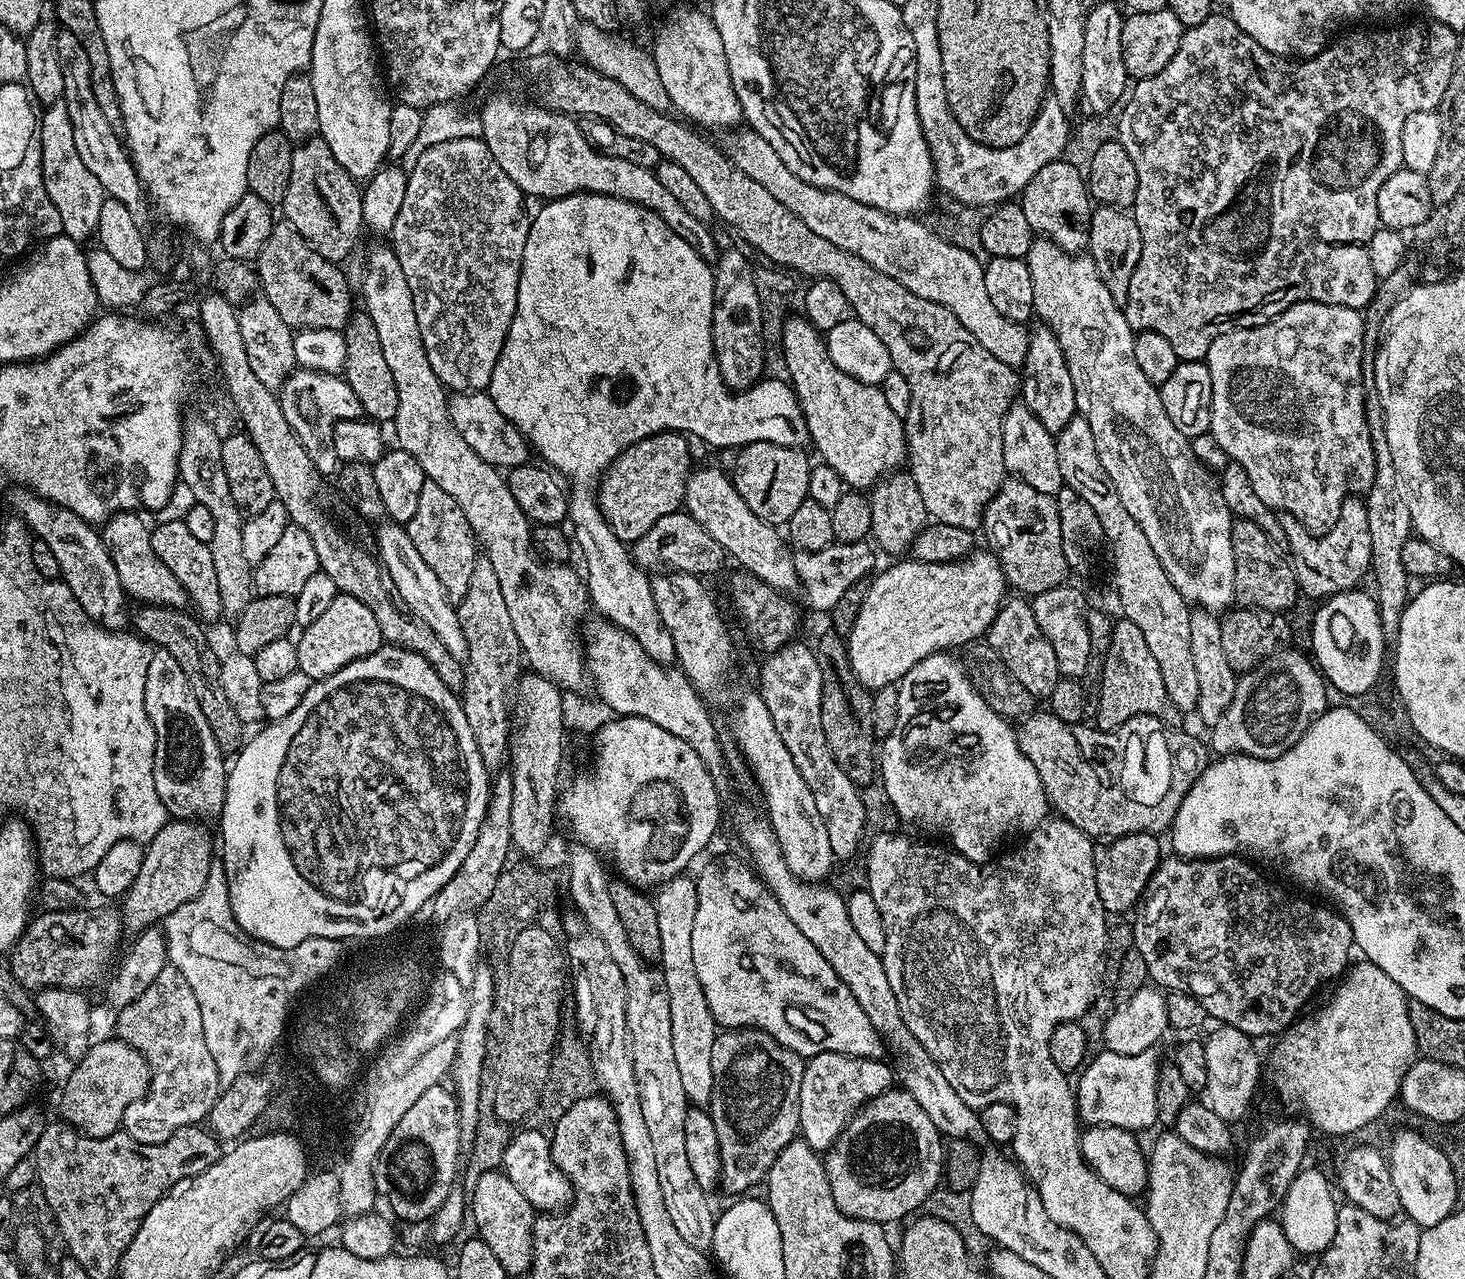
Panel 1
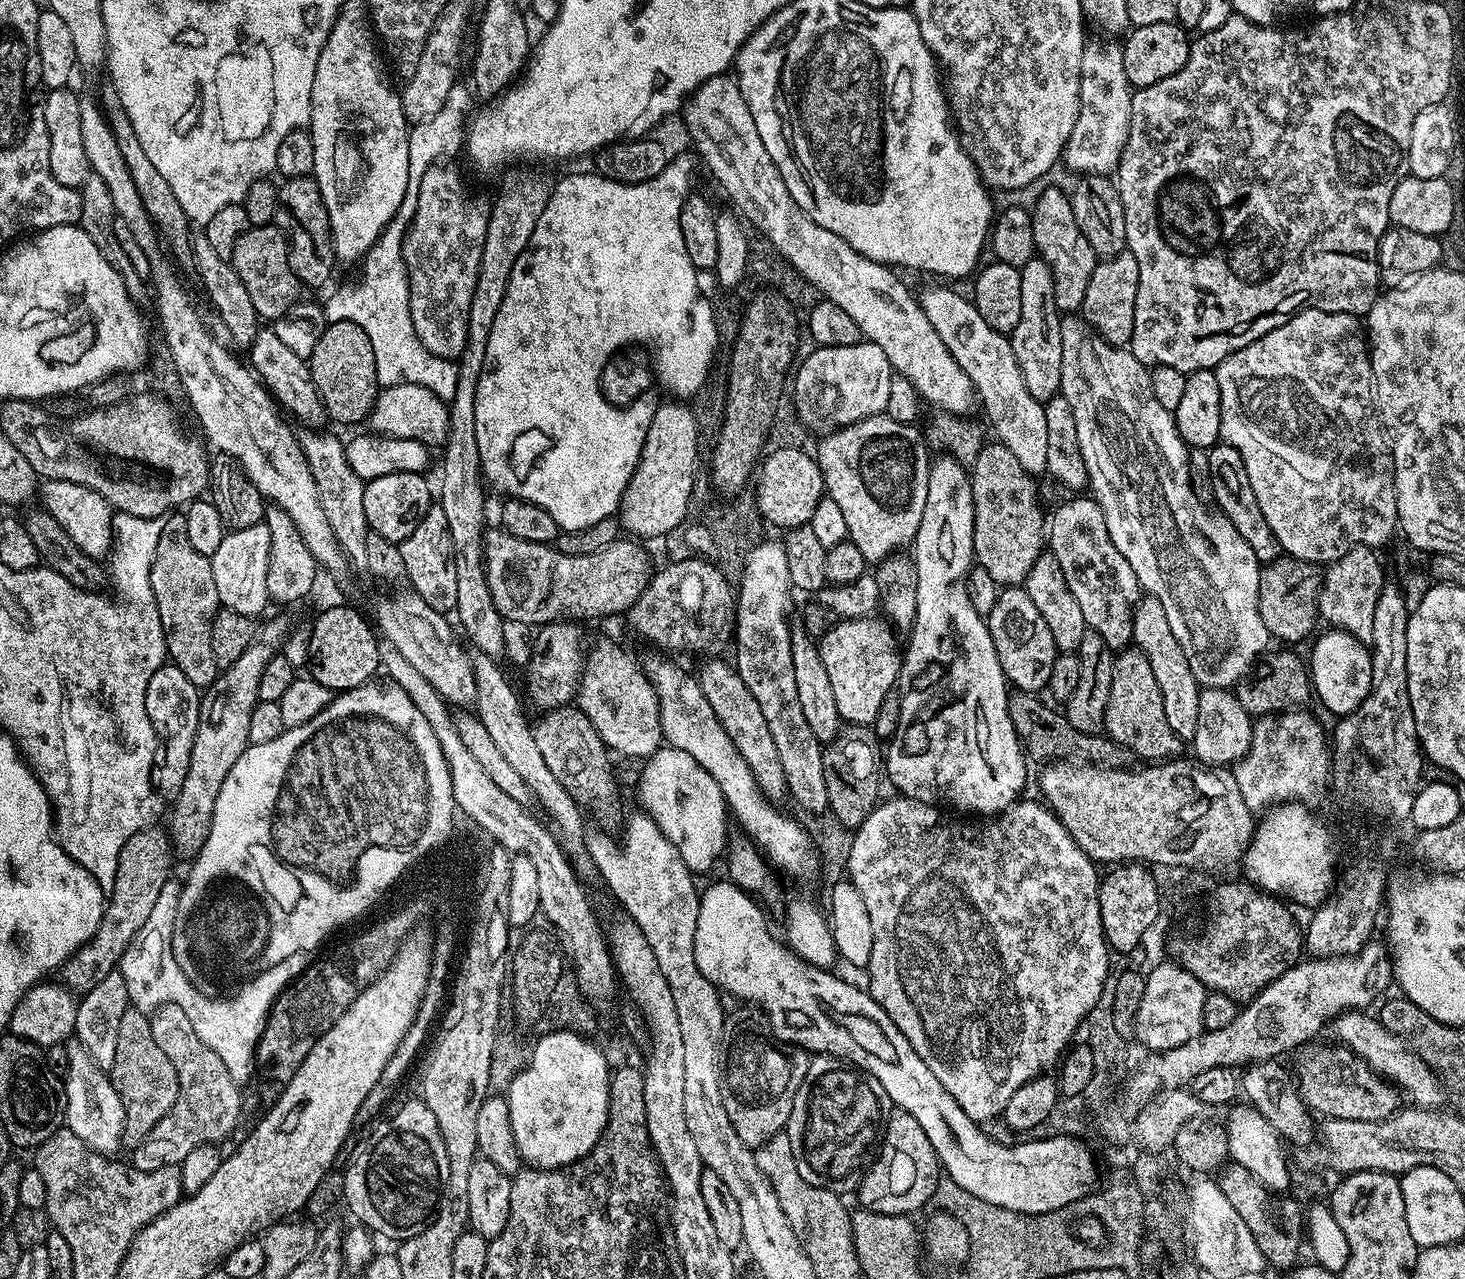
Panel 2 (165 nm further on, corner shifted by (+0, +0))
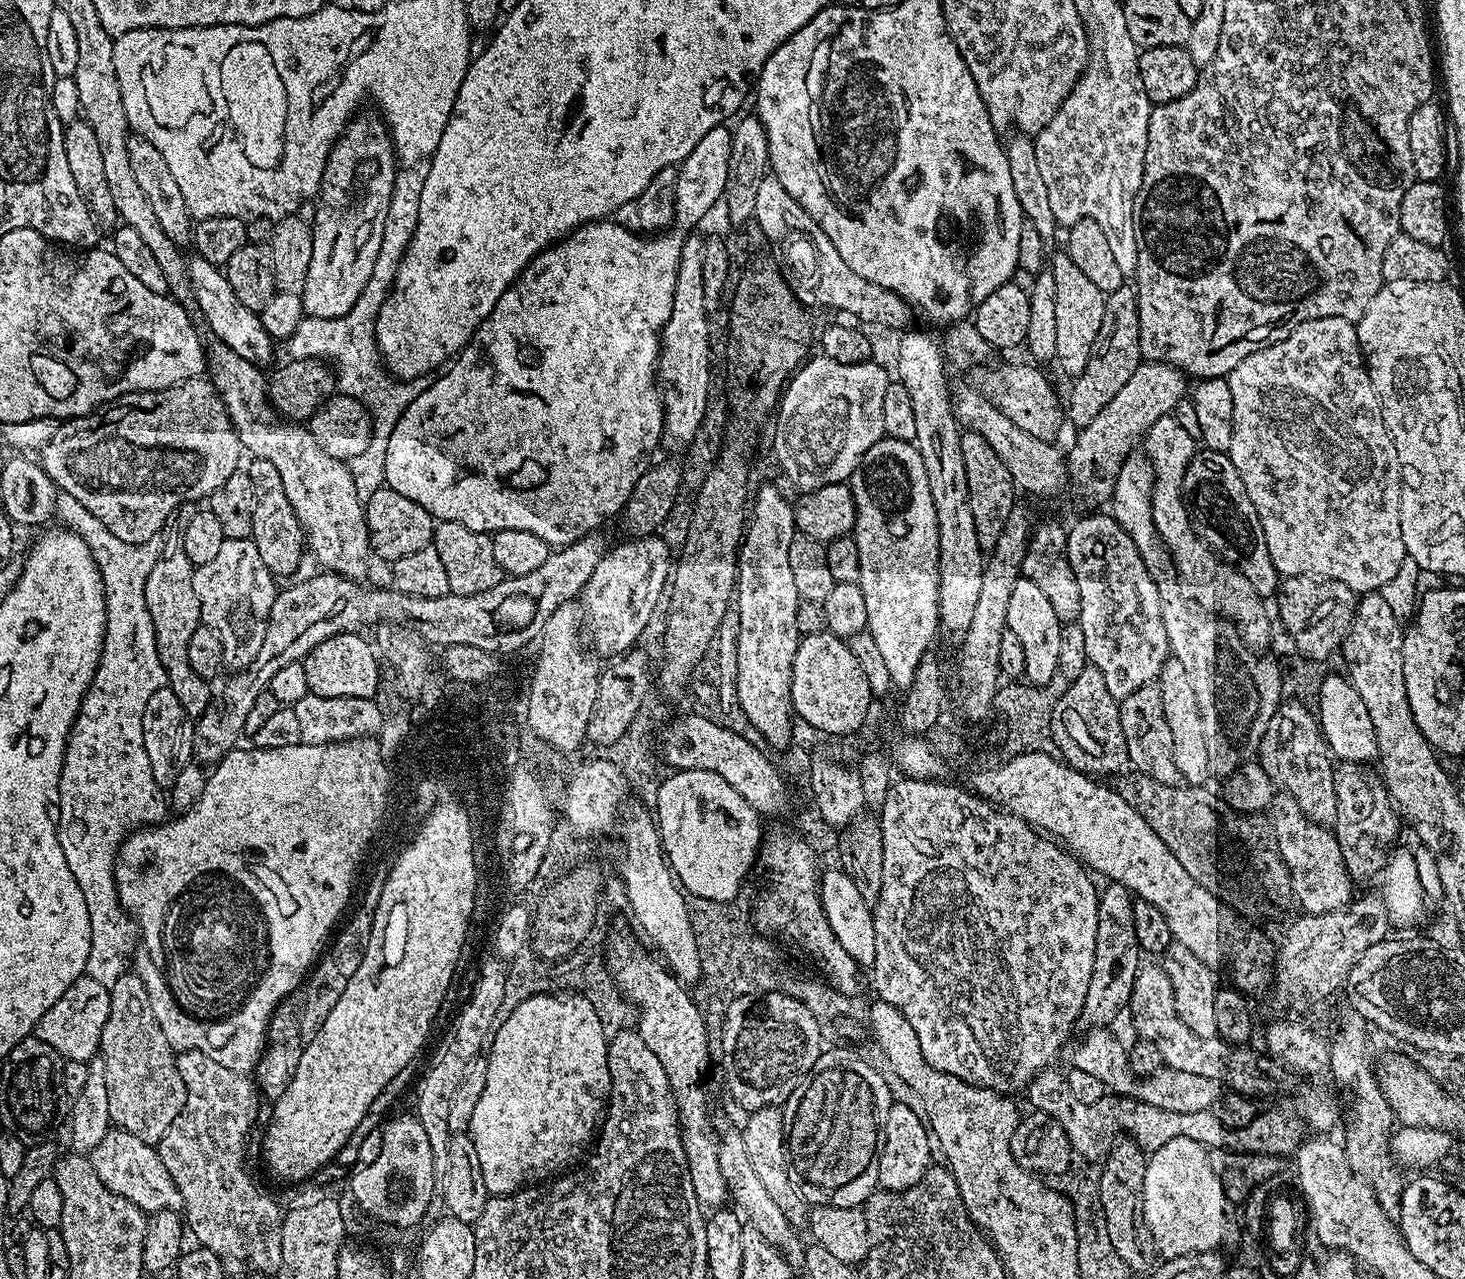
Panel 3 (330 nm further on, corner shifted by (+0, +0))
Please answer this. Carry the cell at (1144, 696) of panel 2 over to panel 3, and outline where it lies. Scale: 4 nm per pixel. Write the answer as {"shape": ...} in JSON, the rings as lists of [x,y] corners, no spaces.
{"shape":[[[1155,683],[1134,690],[1125,700],[1119,701],[1122,734],[1126,734],[1126,750],[1129,765],[1135,771],[1162,782],[1162,786],[1184,784],[1178,766],[1174,766],[1174,742],[1170,739],[1170,726],[1166,726],[1166,714],[1162,714],[1162,694]]]}

